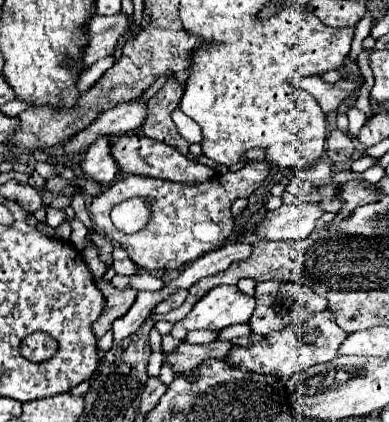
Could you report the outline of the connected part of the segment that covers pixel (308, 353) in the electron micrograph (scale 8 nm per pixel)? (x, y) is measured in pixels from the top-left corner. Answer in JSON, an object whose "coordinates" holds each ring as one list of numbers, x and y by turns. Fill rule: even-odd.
{"coordinates":[[323,310,315,316,311,316,305,324,301,326,285,326,283,330,269,334,265,338,265,342,259,342,251,348,241,348,241,346,233,346,231,352,227,354,227,362,233,362,235,368,241,370,251,370,251,372,261,372,261,374,273,374,281,380,291,378,293,374,307,370,315,364,321,362,329,362,337,356,337,348,339,344,347,338,347,332,339,328,339,324,335,322,335,314,331,314,331,310]]}

